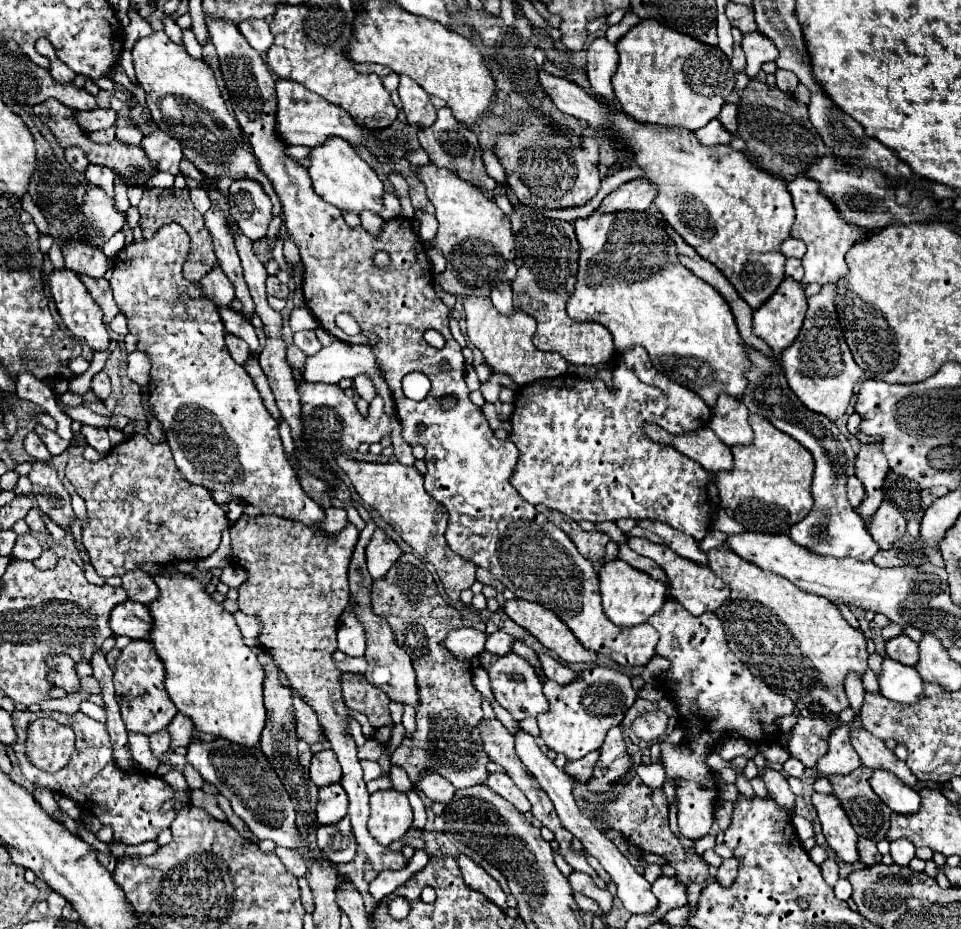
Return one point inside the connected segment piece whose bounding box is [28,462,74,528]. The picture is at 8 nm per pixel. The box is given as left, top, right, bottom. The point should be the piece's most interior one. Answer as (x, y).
(53, 500)

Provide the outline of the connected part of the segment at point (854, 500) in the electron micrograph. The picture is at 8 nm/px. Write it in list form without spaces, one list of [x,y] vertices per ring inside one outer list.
[[[848,476],[848,502],[856,508],[856,504],[860,504],[860,500],[864,498],[864,488],[860,484],[860,480],[856,480],[856,476]]]

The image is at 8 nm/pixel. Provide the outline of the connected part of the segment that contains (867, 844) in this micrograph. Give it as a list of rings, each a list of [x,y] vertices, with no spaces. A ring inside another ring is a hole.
[[[858,838],[858,856],[860,856],[860,862],[864,862],[866,866],[878,864],[882,860],[880,852],[876,850],[876,842],[868,838]]]

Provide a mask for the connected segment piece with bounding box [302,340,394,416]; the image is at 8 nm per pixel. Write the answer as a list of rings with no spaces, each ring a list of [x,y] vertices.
[[[334,340],[328,348],[322,348],[320,352],[316,352],[314,356],[308,356],[306,362],[304,362],[304,372],[302,372],[302,378],[308,382],[308,384],[314,384],[314,382],[324,382],[324,384],[338,384],[342,378],[354,378],[358,374],[366,374],[374,380],[376,384],[376,392],[384,398],[384,412],[388,416],[394,416],[394,400],[392,400],[392,394],[388,392],[388,386],[384,384],[384,376],[380,376],[380,370],[376,368],[376,358],[372,356],[372,350],[370,346],[362,346],[362,344],[344,344],[340,340]]]

